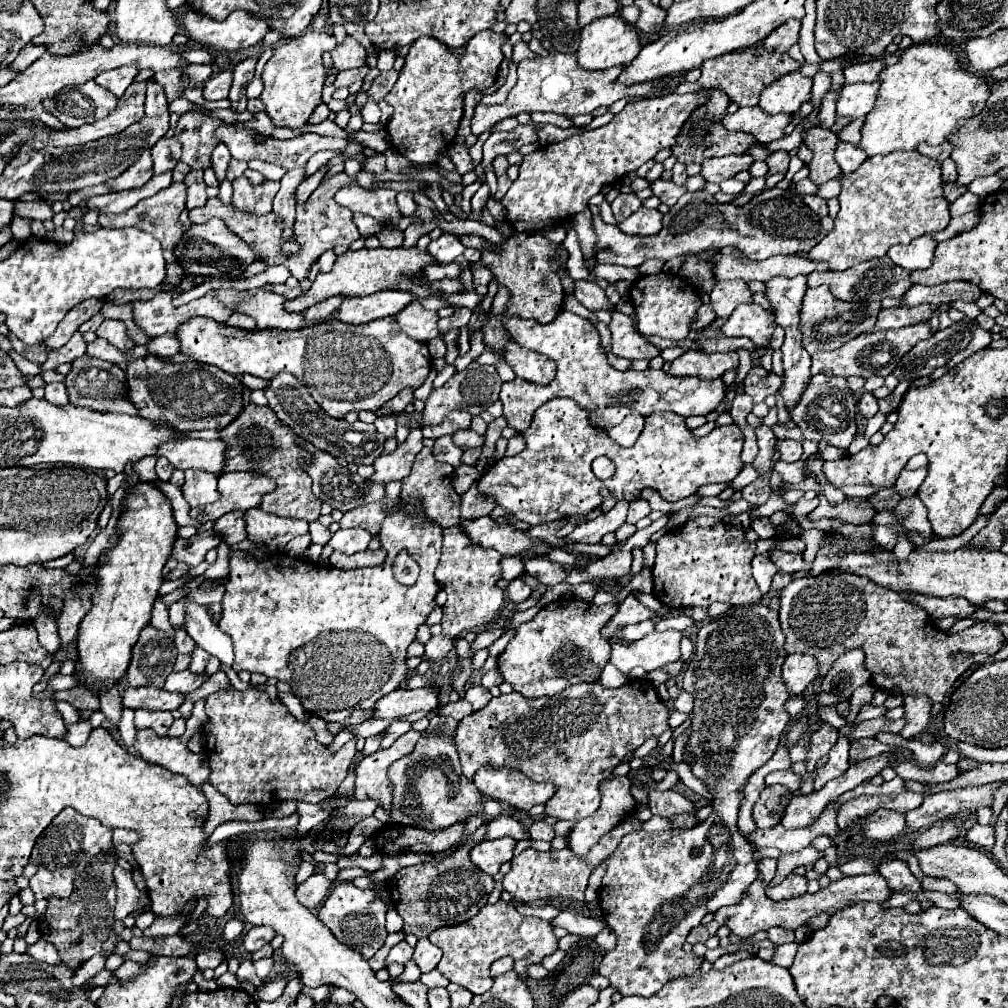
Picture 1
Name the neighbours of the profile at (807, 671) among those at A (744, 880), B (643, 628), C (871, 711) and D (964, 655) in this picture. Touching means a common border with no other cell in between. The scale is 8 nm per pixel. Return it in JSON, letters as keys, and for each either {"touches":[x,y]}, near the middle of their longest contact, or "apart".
{"A":{"touches":[784,680]},"B":"apart","C":"apart","D":{"touches":[808,655]}}

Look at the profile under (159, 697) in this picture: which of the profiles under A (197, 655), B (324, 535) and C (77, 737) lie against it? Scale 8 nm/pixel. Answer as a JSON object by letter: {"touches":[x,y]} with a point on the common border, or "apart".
{"A":"apart","B":"apart","C":"apart"}

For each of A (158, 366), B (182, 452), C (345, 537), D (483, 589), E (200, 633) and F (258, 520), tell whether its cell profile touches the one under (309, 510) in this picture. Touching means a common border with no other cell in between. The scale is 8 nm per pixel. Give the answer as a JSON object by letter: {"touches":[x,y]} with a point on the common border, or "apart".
{"A":{"touches":[232,421]},"B":{"touches":[225,453]},"C":"apart","D":"apart","E":"apart","F":{"touches":[283,517]}}

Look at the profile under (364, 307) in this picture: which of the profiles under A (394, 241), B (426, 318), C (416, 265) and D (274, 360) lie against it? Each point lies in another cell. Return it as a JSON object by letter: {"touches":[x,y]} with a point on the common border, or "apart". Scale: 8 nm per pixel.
{"A":"apart","B":{"touches":[404,308]},"C":{"touches":[380,290]},"D":{"touches":[362,323]}}

